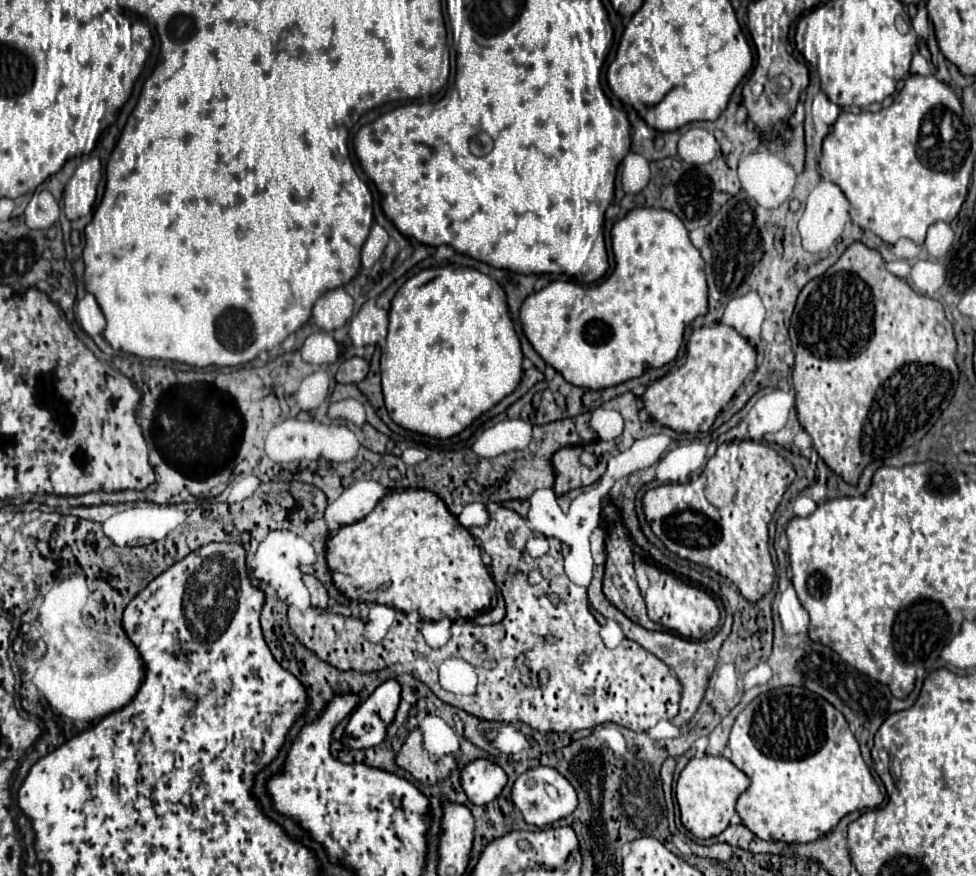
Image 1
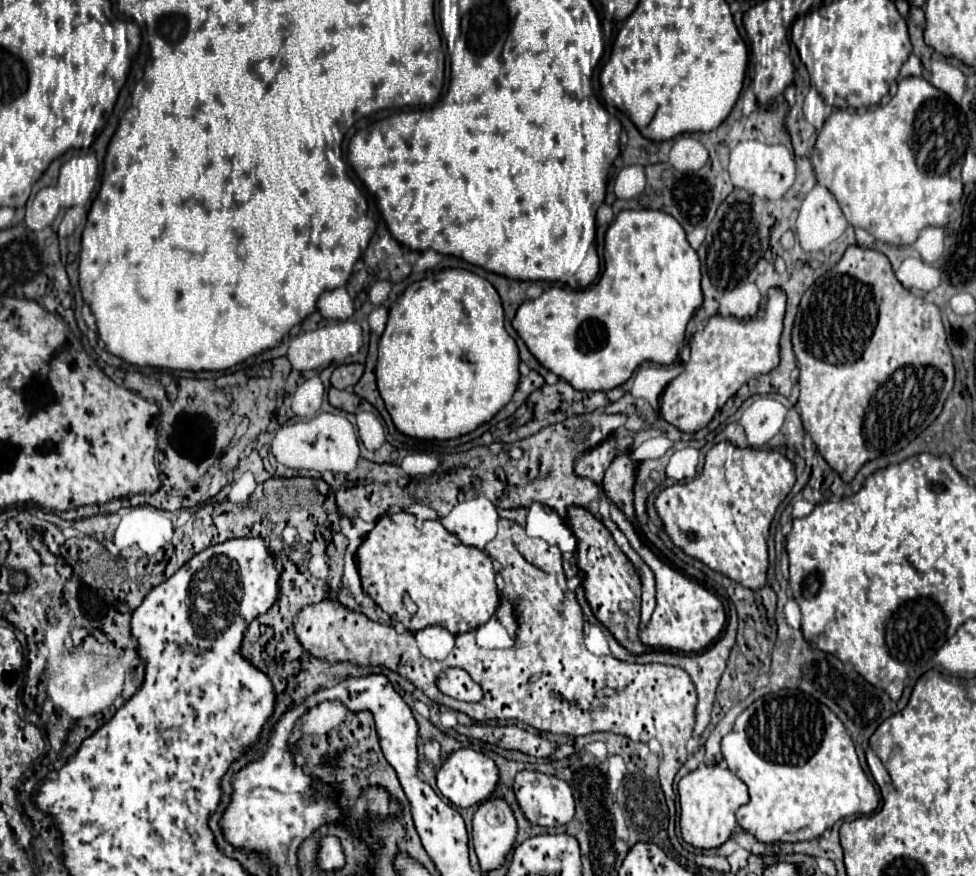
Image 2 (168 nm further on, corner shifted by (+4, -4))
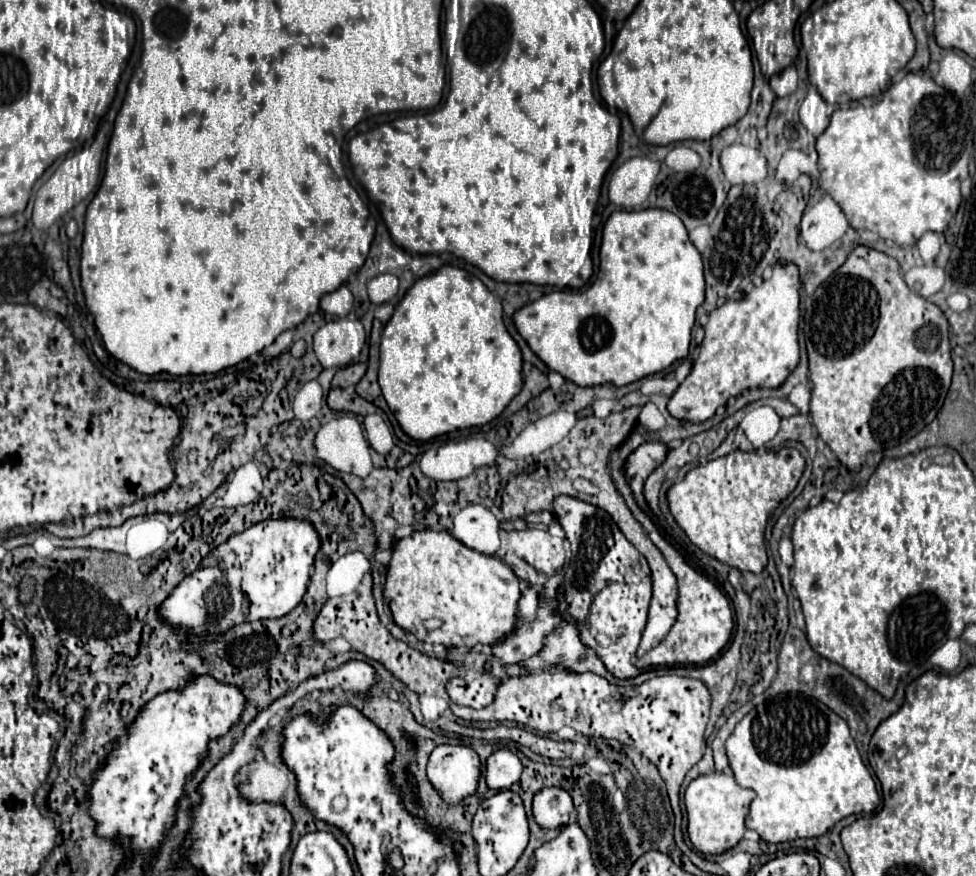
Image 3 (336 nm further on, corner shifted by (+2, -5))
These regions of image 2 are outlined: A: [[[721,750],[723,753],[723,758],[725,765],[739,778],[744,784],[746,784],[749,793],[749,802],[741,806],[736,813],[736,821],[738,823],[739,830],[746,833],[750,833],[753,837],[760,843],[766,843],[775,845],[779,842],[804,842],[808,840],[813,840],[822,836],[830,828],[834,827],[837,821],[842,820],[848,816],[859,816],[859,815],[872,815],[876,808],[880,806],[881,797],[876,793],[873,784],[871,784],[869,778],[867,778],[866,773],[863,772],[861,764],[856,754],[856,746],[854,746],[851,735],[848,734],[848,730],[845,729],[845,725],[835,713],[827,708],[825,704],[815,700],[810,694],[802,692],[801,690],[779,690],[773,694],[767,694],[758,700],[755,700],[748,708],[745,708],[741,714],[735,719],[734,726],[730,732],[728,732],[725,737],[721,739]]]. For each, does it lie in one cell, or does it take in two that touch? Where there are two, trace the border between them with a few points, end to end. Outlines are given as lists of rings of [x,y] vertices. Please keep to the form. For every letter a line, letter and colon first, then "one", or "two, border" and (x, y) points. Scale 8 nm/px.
A: one

